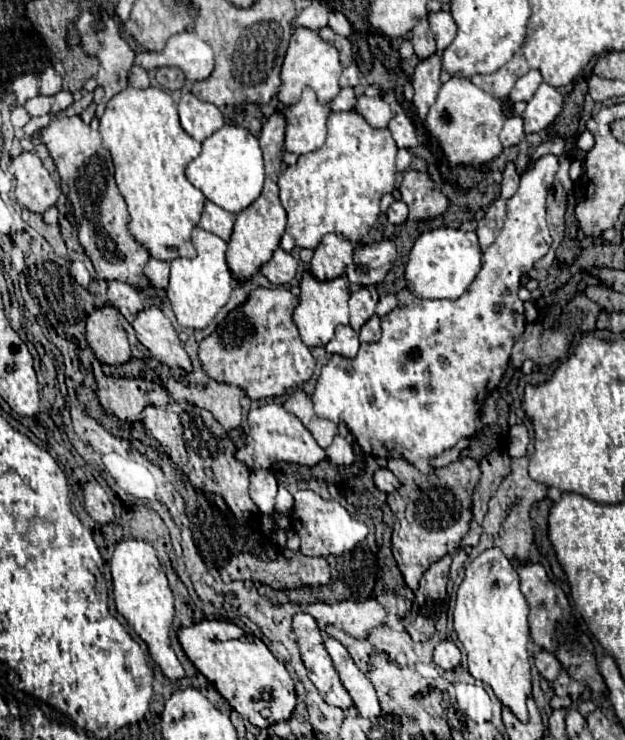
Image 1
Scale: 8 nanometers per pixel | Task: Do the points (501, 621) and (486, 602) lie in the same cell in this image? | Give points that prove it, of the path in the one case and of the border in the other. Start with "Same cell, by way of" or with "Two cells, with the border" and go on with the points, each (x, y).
Same cell, by way of (492, 611)

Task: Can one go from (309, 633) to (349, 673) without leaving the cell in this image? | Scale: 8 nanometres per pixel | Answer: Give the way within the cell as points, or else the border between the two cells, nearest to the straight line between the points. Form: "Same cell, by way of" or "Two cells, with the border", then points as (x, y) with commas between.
Two cells, with the border (325, 637), (323, 640), (324, 647), (332, 658), (334, 669), (338, 672), (342, 685), (344, 685), (350, 697), (352, 697), (353, 705)

